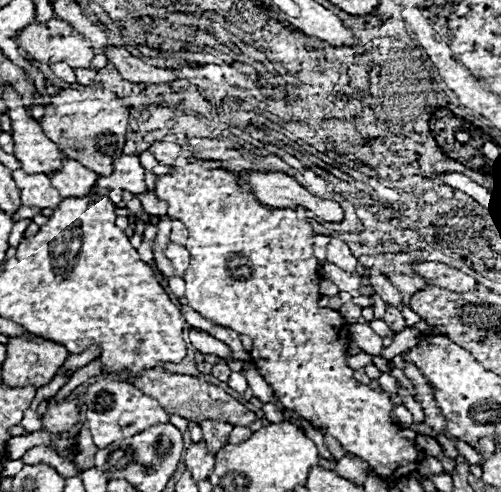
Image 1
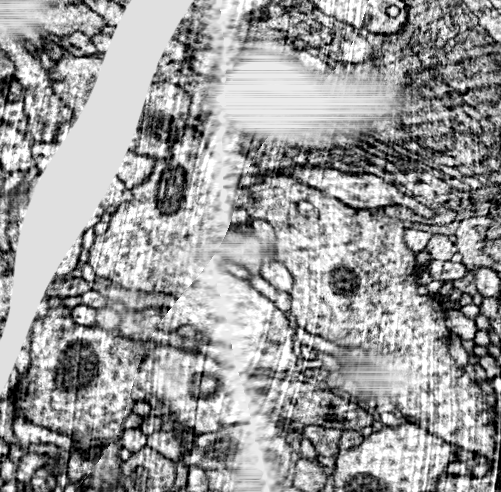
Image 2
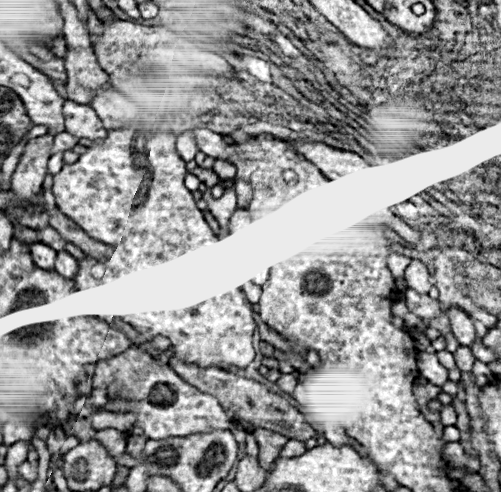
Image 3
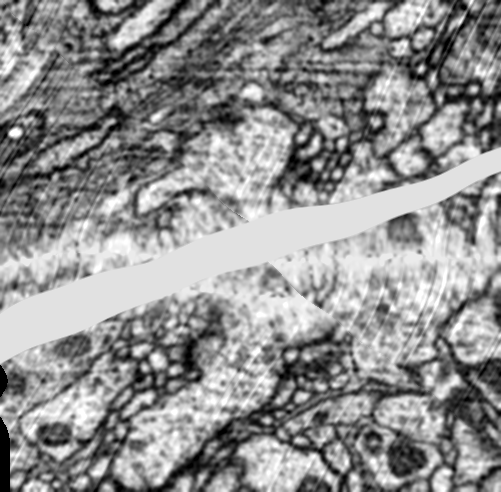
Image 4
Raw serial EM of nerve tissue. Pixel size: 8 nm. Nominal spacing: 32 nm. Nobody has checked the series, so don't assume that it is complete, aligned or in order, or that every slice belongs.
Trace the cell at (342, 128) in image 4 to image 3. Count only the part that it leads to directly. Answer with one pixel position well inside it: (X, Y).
(212, 144)

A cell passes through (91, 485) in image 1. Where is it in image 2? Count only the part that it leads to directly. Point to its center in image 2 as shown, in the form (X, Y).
(196, 477)

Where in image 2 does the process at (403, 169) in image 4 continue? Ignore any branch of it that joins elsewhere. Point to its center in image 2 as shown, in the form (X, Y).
(134, 170)

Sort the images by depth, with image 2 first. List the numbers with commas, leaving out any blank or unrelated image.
2, 3, 1, 4

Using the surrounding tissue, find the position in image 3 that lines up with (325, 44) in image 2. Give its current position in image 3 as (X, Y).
(310, 40)

